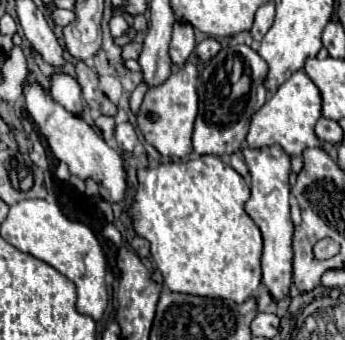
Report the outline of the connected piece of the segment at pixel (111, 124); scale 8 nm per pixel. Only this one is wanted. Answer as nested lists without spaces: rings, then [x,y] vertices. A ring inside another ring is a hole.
[[[97,116],[95,118],[95,126],[101,130],[101,134],[105,136],[105,140],[107,142],[111,142],[113,140],[113,130],[115,130],[115,120],[111,118],[111,116]]]

